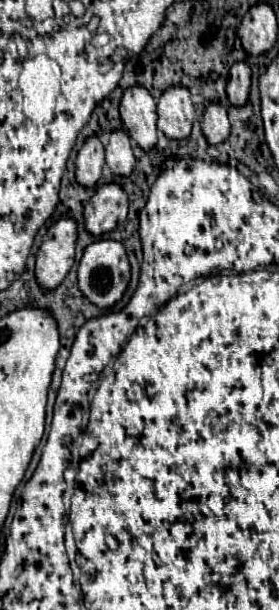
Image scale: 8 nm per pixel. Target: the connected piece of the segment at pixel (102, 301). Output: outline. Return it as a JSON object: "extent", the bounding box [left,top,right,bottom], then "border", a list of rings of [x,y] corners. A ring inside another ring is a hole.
{"extent":[78,240,130,308],"border":[[[96,240],[84,250],[84,256],[78,266],[78,286],[82,294],[96,306],[108,308],[114,306],[126,292],[130,282],[130,262],[126,250],[116,240]]]}

